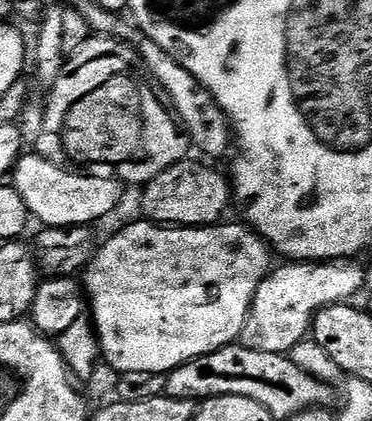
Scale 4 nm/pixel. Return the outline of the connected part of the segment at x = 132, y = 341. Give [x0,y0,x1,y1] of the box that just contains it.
[83,221,271,375]

